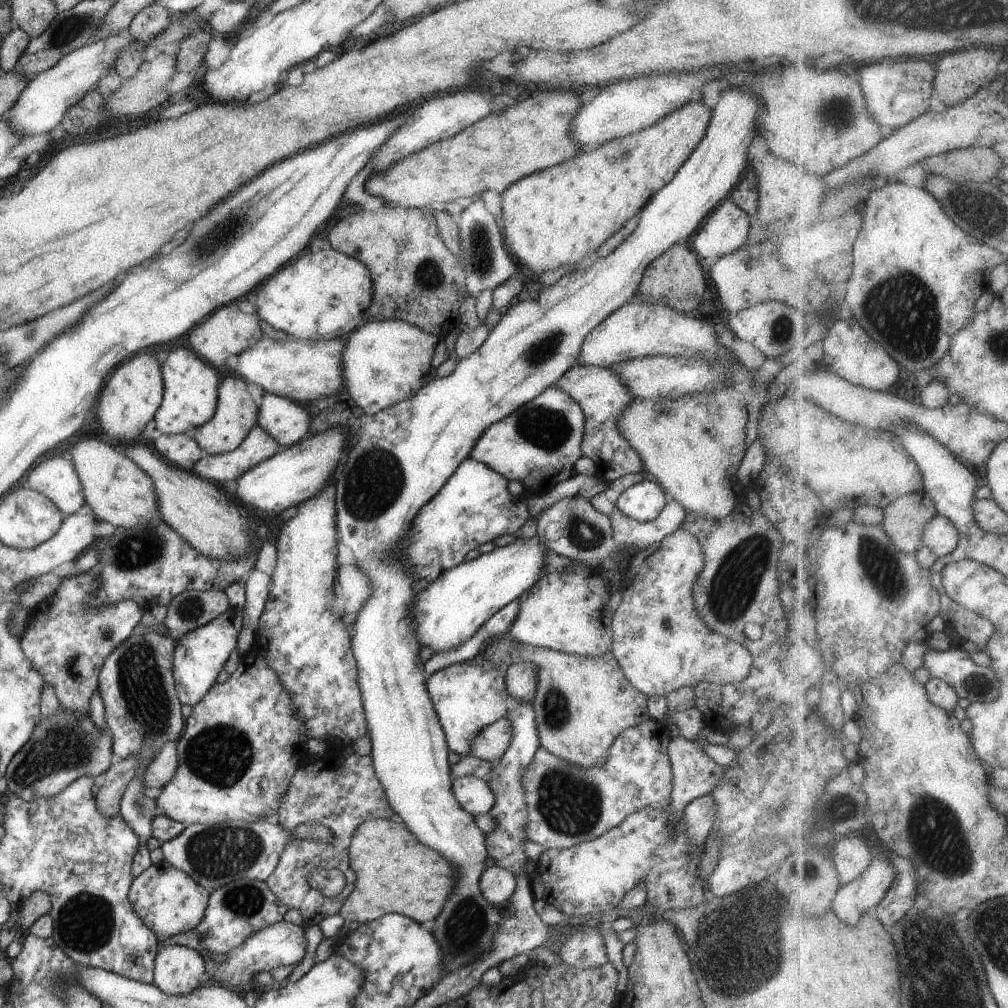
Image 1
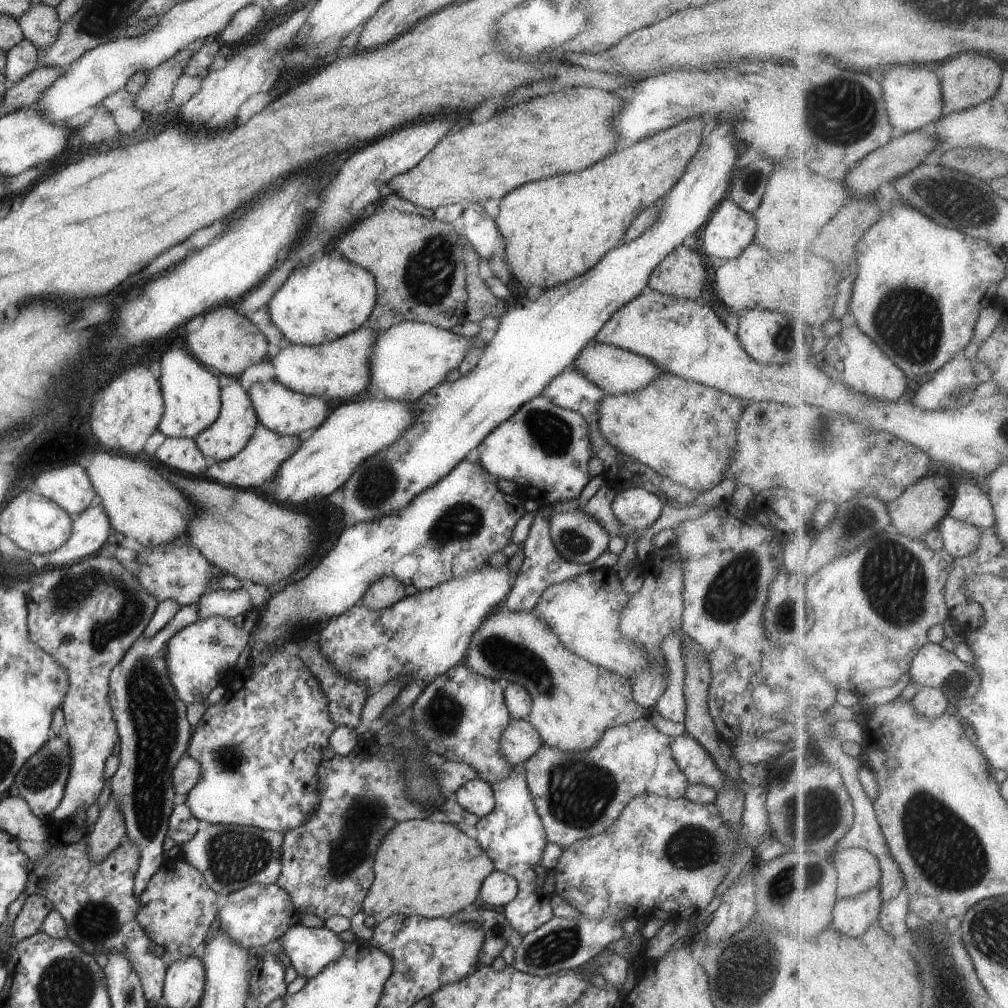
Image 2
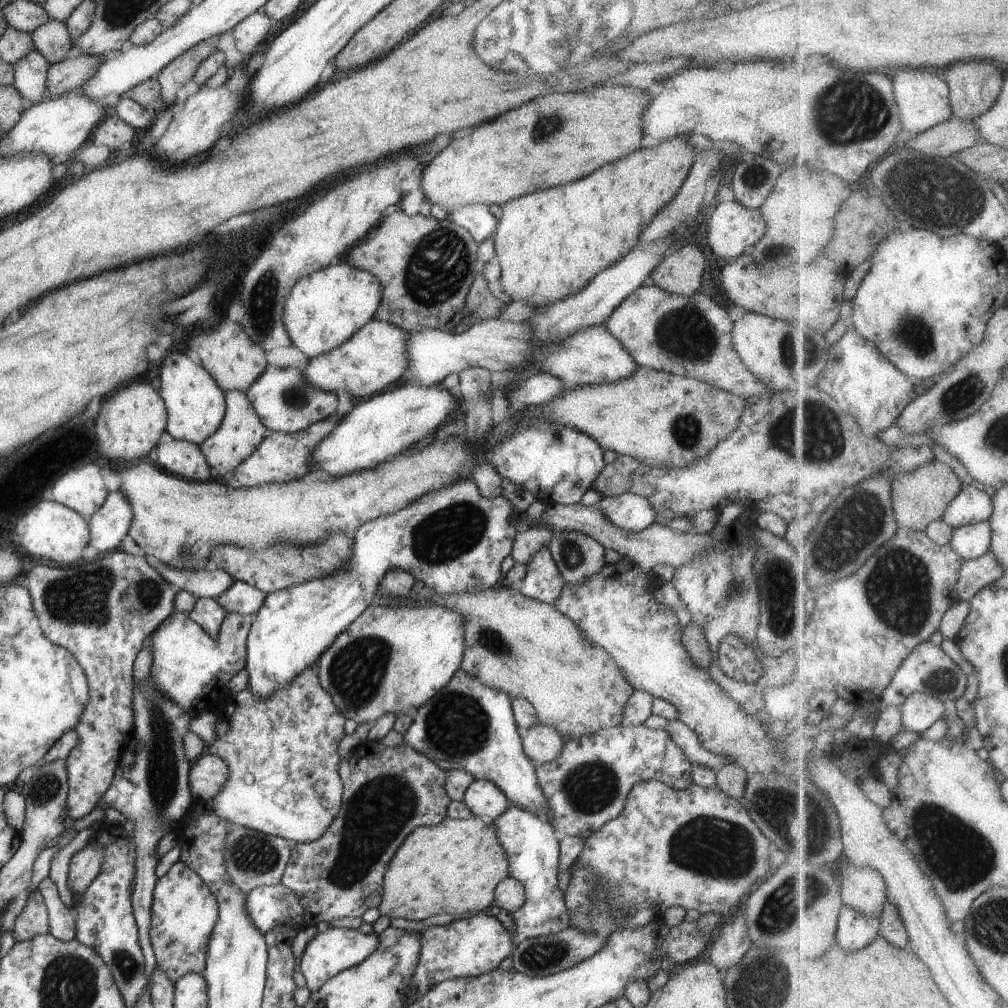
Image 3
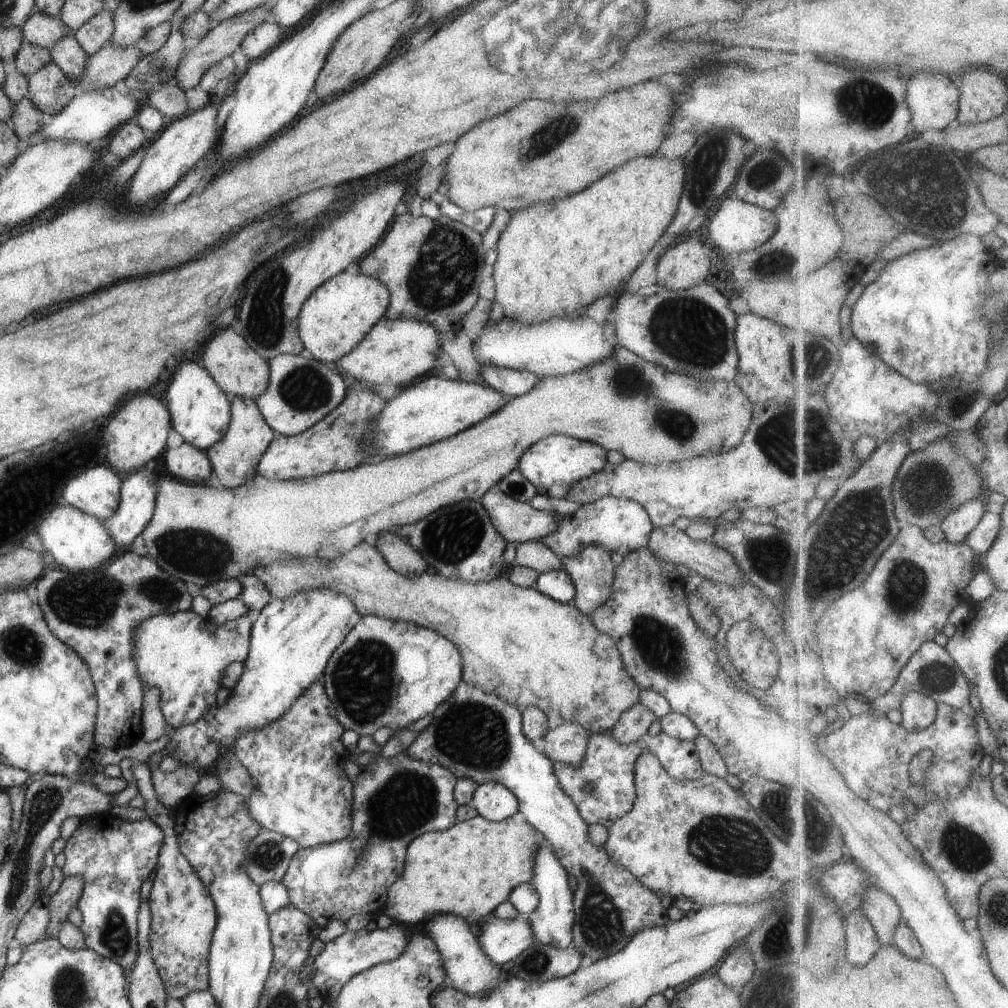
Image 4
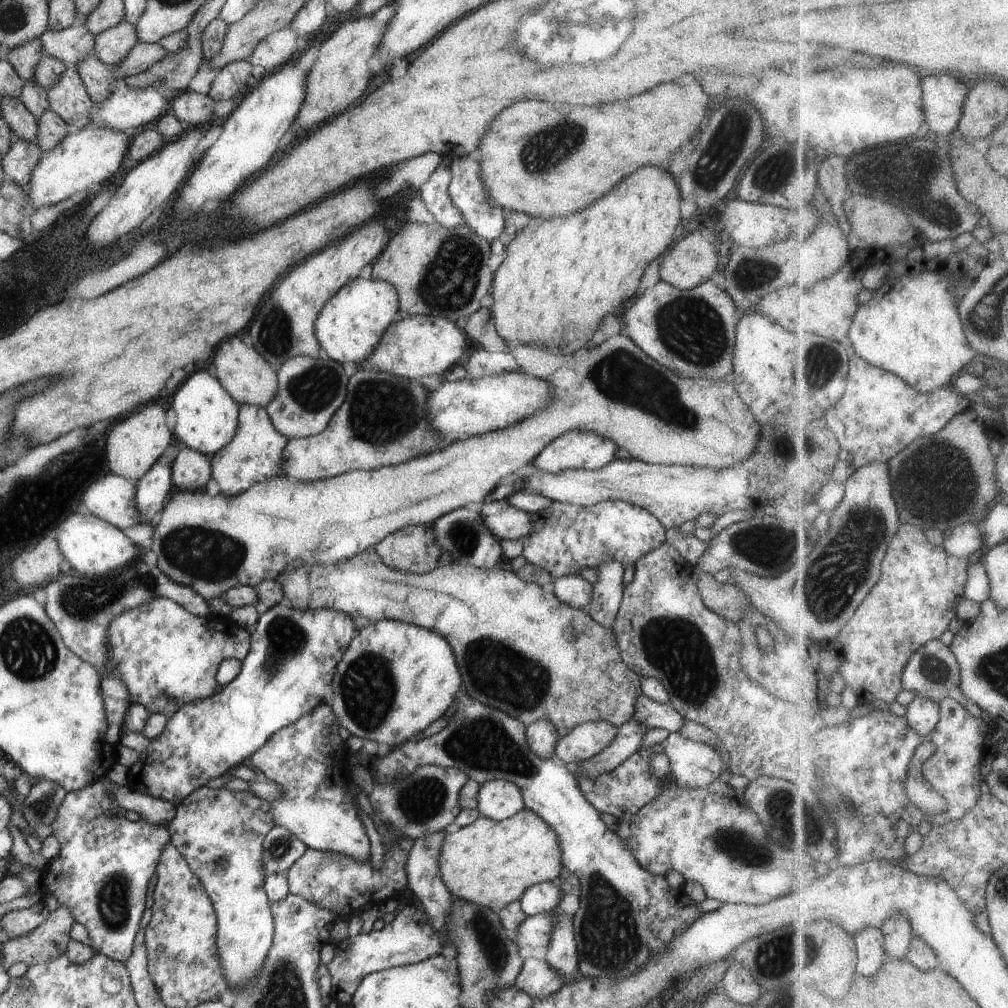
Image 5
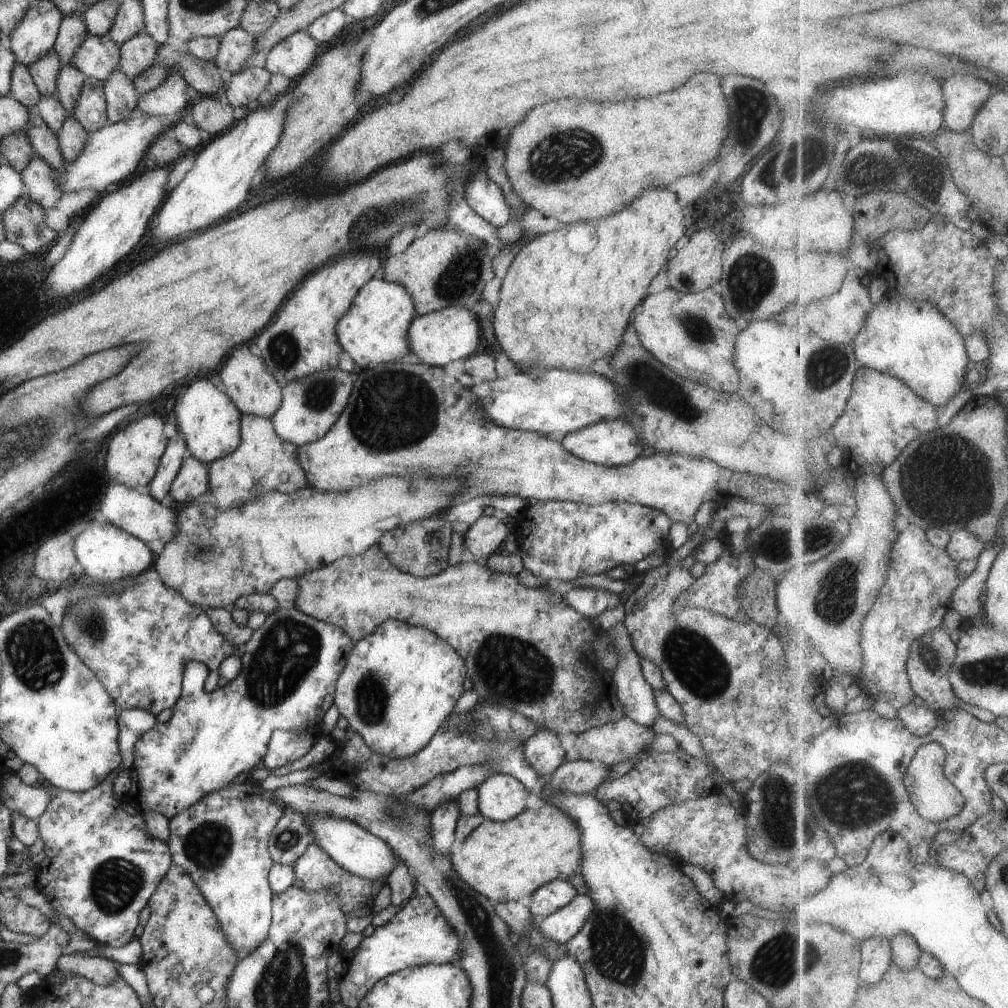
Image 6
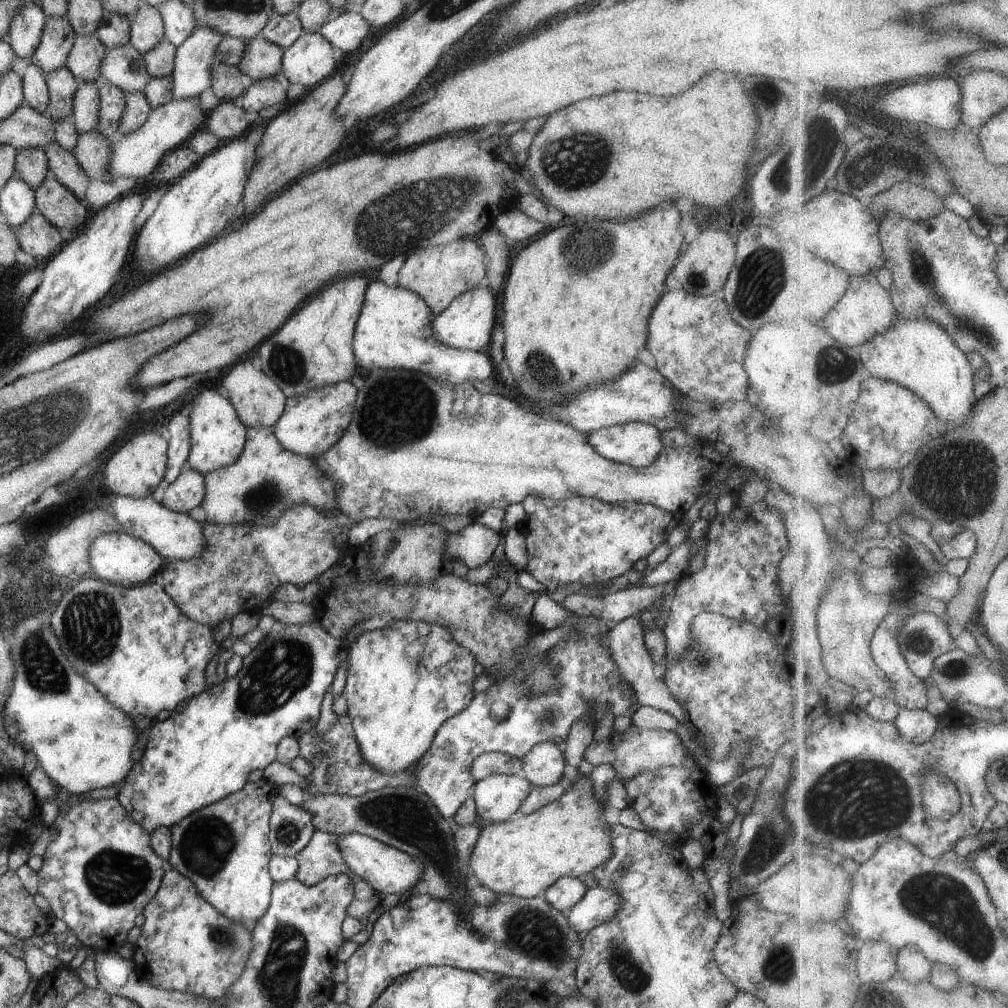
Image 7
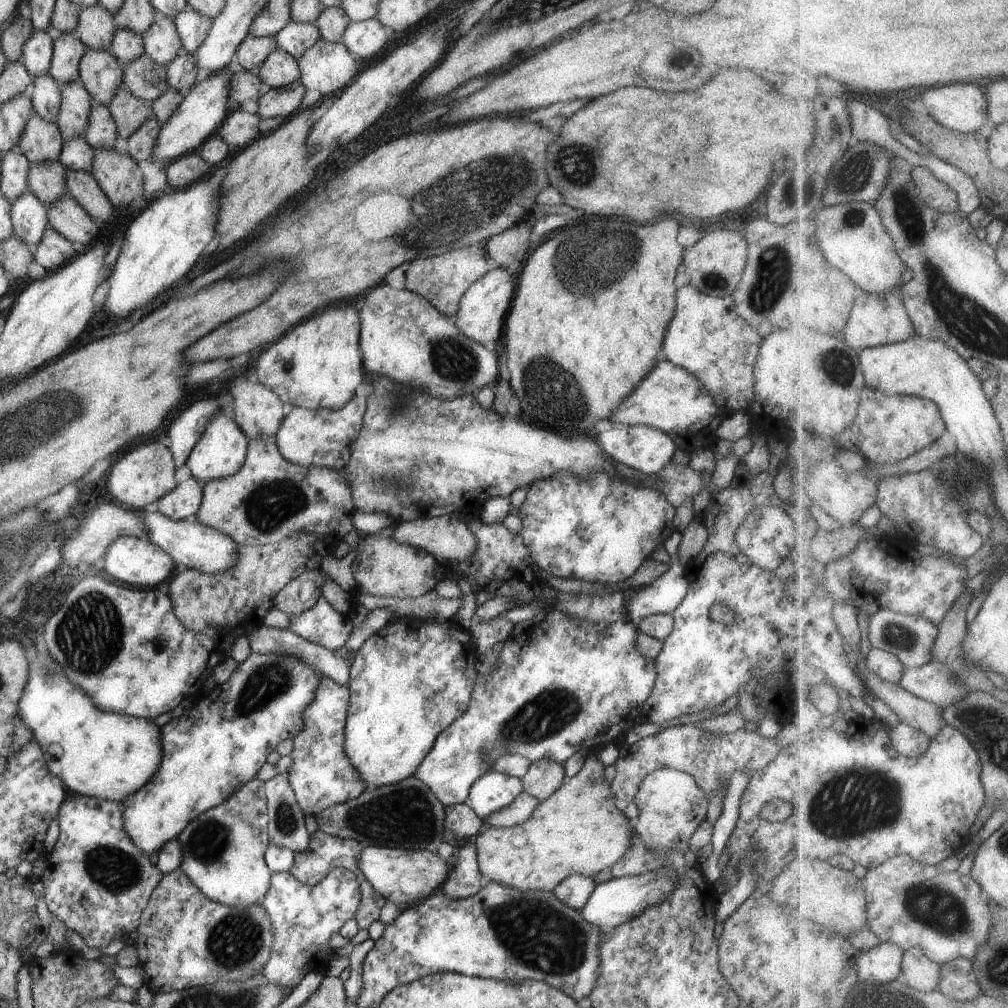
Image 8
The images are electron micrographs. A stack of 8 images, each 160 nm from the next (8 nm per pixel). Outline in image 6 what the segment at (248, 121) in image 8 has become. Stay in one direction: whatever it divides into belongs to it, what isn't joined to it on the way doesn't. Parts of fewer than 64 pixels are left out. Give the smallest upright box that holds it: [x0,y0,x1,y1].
[190,96,236,139]

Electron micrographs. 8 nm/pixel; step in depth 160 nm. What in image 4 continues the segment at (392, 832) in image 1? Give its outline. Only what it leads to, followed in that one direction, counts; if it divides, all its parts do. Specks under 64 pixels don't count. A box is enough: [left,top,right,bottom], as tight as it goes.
[385,815,543,926]

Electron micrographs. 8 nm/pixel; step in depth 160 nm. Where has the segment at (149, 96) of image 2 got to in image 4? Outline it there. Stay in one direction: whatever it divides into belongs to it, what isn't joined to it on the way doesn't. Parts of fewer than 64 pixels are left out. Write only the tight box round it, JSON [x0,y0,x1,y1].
[173,5,270,90]

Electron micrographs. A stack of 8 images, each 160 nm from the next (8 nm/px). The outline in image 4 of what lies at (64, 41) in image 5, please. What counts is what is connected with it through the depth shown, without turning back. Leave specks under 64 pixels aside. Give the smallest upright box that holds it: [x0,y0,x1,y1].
[20,12,71,50]

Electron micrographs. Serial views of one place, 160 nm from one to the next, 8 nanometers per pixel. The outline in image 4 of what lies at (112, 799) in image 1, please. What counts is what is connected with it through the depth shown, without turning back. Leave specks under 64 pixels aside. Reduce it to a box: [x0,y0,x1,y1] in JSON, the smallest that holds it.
[46,875,84,939]

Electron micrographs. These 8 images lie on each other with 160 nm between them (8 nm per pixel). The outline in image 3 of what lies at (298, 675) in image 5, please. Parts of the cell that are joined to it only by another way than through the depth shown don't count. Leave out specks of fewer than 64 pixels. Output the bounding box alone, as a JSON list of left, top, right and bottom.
[245,478,518,700]

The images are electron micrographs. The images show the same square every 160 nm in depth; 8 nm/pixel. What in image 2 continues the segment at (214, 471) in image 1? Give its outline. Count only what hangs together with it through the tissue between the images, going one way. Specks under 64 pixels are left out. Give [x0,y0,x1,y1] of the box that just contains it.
[205,422,302,491]

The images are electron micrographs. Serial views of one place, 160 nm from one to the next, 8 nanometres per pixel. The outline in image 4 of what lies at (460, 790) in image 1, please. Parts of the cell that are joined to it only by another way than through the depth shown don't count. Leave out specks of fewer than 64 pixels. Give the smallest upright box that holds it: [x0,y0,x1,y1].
[471,781,519,822]

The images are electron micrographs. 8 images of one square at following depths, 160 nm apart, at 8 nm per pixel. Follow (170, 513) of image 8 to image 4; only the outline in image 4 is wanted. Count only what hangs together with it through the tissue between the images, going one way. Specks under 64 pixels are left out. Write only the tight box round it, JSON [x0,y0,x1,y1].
[162,442,212,484]

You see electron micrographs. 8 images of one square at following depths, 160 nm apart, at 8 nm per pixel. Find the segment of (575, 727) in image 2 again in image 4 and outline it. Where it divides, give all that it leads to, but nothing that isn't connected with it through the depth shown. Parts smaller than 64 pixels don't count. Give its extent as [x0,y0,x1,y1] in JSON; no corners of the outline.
[252,541,641,734]

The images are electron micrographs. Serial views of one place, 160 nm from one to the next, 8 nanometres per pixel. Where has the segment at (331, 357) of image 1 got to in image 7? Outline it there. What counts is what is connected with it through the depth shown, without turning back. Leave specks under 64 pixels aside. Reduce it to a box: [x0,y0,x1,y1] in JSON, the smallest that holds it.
[432,283,498,351]

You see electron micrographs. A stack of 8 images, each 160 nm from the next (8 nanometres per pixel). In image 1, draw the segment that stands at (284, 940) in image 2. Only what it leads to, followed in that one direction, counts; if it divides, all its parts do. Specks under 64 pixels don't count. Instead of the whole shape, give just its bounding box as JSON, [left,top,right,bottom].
[207,921,306,989]

